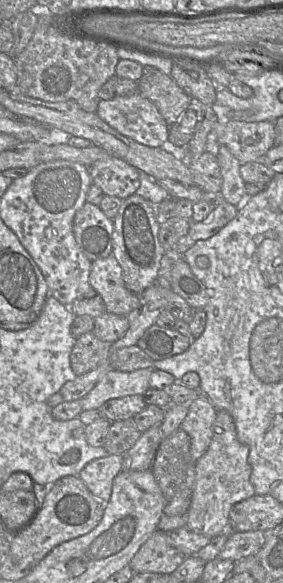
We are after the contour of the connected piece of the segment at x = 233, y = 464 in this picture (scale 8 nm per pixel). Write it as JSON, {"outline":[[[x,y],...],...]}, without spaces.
{"outline":[[[218,410],[213,424],[213,437],[205,454],[196,462],[196,481],[190,508],[186,514],[188,530],[215,538],[229,531],[231,508],[255,495],[250,480],[249,447],[238,440],[232,416]]]}

